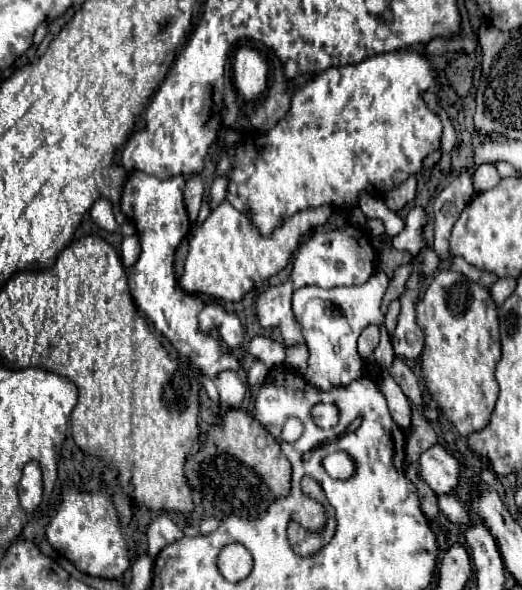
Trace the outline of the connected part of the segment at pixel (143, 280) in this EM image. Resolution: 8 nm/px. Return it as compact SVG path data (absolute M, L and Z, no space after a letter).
M143 171L129 173L121 197L121 209L123 213L133 213L133 223L141 243L141 255L129 269L129 289L137 307L153 323L153 327L163 337L167 337L181 355L197 363L197 367L207 377L215 379L225 369L237 373L241 369L241 361L221 343L219 337L201 331L197 317L203 311L205 303L199 297L185 293L177 283L173 269L175 249L191 229L191 221L183 203L183 189L185 179L181 175L161 181L153 175L143 177Z

